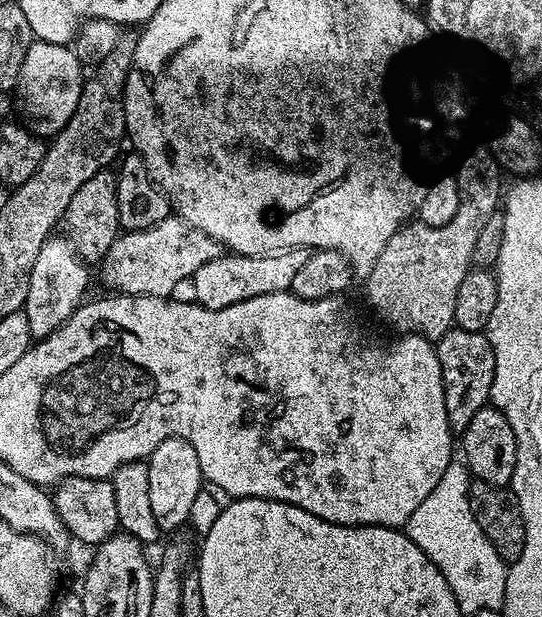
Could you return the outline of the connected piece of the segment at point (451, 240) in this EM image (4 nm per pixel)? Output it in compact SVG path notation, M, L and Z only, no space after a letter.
M479 151L471 155L459 167L457 178L461 205L457 217L449 225L430 227L418 221L400 227L385 245L377 265L367 274L367 303L399 333L414 333L424 339L437 341L451 330L455 318L453 305L457 305L457 288L465 281L465 273L471 270L473 245L485 221L500 210L505 183L499 180L501 163L494 154Z

